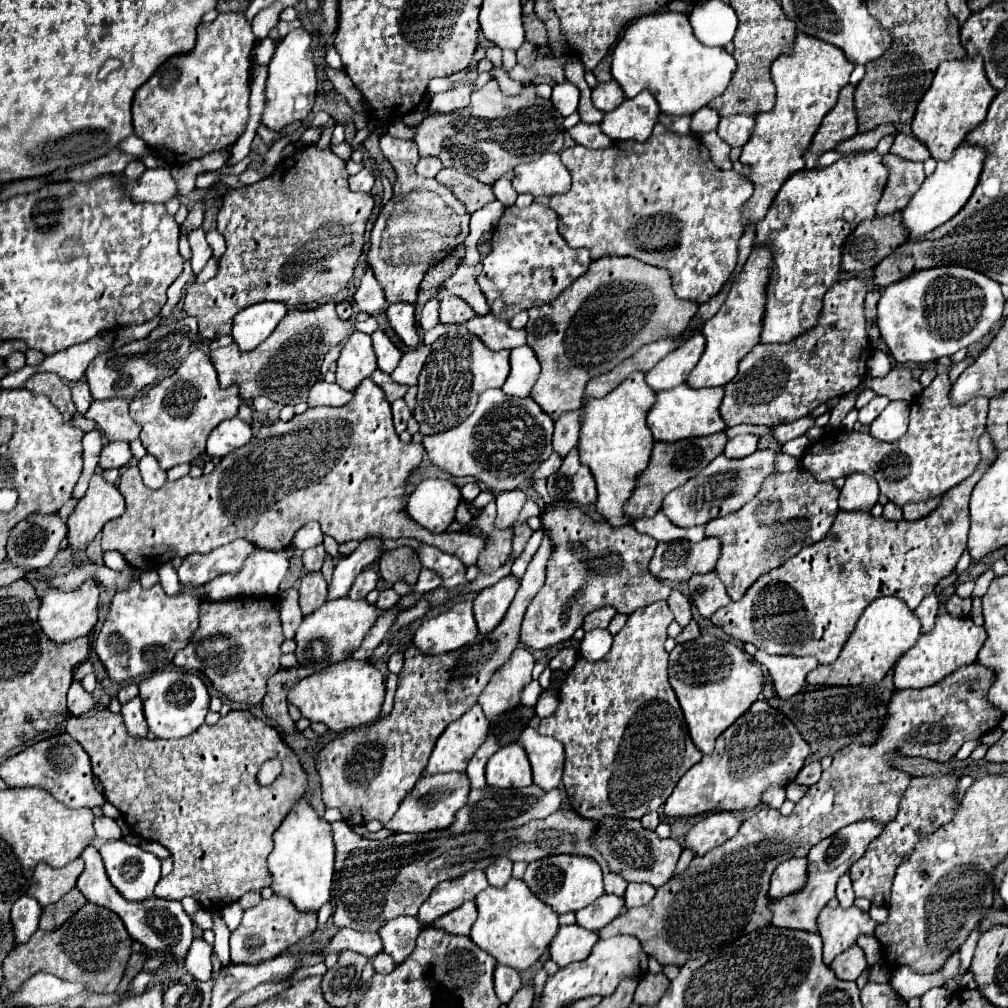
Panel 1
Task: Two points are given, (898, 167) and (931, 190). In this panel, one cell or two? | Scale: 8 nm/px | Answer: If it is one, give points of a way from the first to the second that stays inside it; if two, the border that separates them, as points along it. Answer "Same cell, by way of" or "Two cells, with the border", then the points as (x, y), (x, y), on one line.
Two cells, with the border (902, 213), (911, 201), (911, 198), (914, 198), (914, 195), (923, 185), (926, 176)

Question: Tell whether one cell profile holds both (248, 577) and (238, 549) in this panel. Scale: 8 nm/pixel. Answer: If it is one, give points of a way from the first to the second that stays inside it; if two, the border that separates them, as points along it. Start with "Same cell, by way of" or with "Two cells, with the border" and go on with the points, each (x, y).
Two cells, with the border (197, 588), (223, 574), (238, 574), (242, 570), (247, 558), (250, 558), (258, 549)

